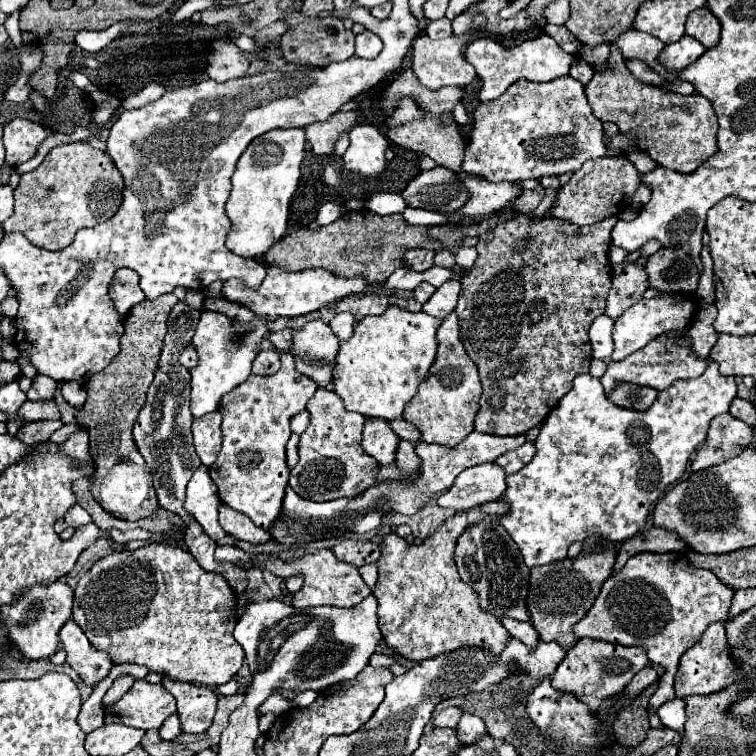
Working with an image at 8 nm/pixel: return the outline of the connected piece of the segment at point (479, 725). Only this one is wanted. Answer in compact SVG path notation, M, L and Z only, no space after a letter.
M465 712L457 724L457 736L459 740L463 740L463 744L475 744L479 738L487 736L487 726L479 716L473 716L469 712Z

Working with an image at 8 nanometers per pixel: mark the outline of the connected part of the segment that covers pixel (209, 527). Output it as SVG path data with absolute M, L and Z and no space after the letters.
M201 466L187 484L185 510L203 526L203 530L215 542L225 536L225 530L217 522L217 506L217 488L209 478L209 468Z

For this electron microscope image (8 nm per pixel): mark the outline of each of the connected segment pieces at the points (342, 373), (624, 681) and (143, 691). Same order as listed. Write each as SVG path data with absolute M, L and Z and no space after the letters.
M389 306L381 316L365 316L357 326L353 336L347 342L341 342L337 358L335 358L335 370L333 370L333 384L335 394L343 400L345 408L351 412L359 412L365 418L379 416L385 420L397 420L403 418L403 410L407 402L417 394L419 384L425 380L435 354L437 354L437 328L441 326L441 320L435 316L429 316L425 312L409 312L401 306Z
M579 640L565 656L565 660L557 666L551 684L553 688L561 692L573 692L579 700L583 700L591 710L597 710L599 704L617 694L623 692L625 686L631 682L631 678L643 670L649 664L647 654L639 646L621 646L611 642L593 642L593 640Z
M141 680L141 686L131 686L125 698L105 710L105 720L151 730L161 728L163 720L175 712L175 698L163 688L163 684Z

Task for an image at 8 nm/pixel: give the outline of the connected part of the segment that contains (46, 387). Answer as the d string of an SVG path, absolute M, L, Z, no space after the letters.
M37 376L29 390L29 400L53 400L55 390L57 390L57 380L49 376Z

